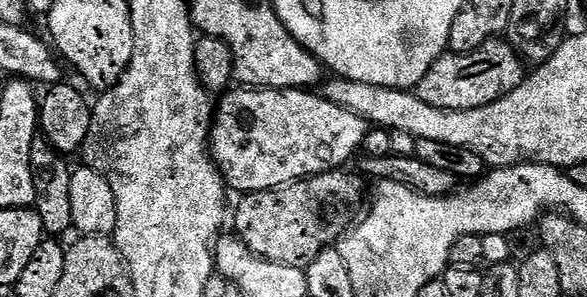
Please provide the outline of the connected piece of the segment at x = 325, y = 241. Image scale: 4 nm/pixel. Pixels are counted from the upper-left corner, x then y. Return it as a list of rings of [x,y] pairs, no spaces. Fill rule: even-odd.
[[[346,169],[329,171],[298,179],[283,187],[243,194],[238,208],[232,211],[237,238],[253,255],[262,259],[306,268],[316,261],[321,251],[333,248],[351,226],[354,206],[362,199],[363,180],[357,174],[349,175],[348,172]]]

